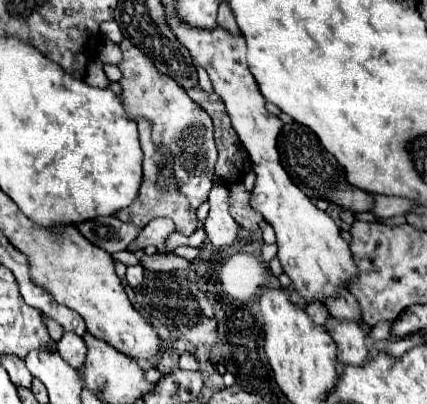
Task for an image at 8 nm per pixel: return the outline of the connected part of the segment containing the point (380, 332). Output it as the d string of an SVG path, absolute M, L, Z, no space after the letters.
M379 322L379 324L373 326L371 332L369 332L369 340L371 340L373 344L379 342L379 340L387 340L387 338L391 338L391 322Z

